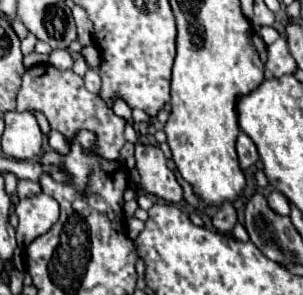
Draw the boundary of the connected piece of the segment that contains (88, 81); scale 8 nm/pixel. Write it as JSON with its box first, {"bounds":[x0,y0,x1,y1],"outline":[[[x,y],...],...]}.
{"bounds":[84,70,100,94],"outline":[[[88,70],[88,72],[86,72],[86,76],[84,76],[84,86],[86,86],[88,92],[94,92],[94,94],[100,90],[100,76],[98,76],[96,70]]]}

